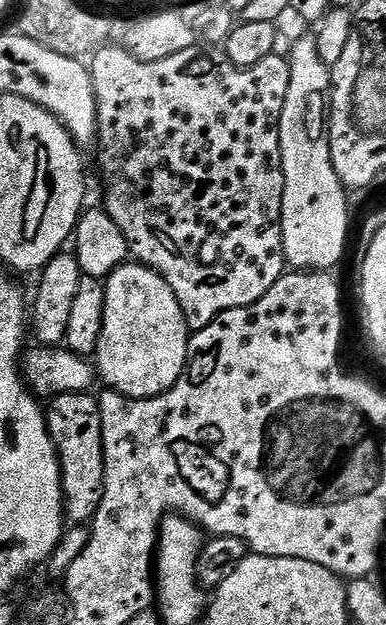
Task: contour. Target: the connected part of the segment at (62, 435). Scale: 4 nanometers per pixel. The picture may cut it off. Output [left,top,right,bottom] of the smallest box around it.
[45,392,105,522]

